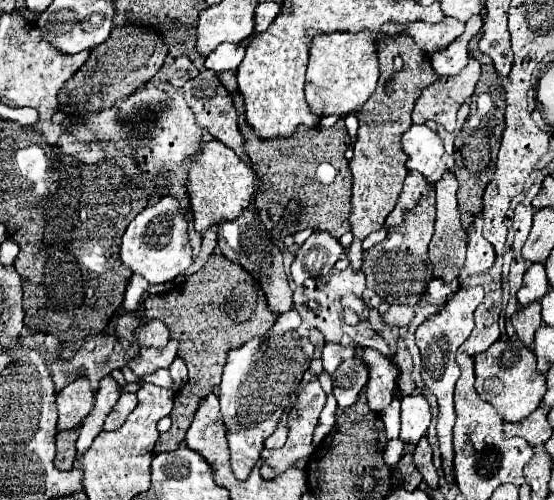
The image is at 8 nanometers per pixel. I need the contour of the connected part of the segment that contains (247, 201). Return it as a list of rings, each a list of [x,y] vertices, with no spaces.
[[[201,141],[199,151],[183,161],[187,173],[187,195],[191,203],[195,231],[203,233],[205,229],[219,225],[223,221],[235,221],[257,197],[261,191],[261,179],[255,167],[243,161],[231,147],[221,141]]]

